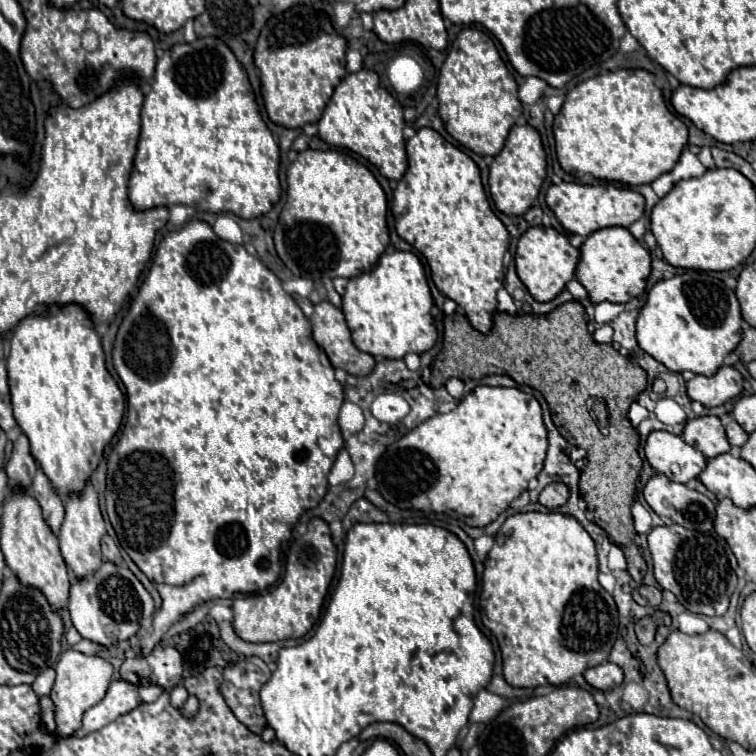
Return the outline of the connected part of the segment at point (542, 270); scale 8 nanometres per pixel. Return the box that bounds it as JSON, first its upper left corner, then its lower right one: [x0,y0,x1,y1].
[515,227,579,303]

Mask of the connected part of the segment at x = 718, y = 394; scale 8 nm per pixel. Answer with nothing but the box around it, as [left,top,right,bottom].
[687,365,743,407]

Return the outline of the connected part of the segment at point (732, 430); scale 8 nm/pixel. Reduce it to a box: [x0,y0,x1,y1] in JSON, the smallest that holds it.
[725,421,749,447]

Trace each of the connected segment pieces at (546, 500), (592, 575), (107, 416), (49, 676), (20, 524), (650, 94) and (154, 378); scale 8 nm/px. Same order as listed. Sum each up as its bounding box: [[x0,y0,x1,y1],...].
[[539,483,569,509],[479,513,619,687],[9,305,125,497],[33,669,55,695],[1,491,71,611],[553,69,687,185],[105,219,345,653]]

